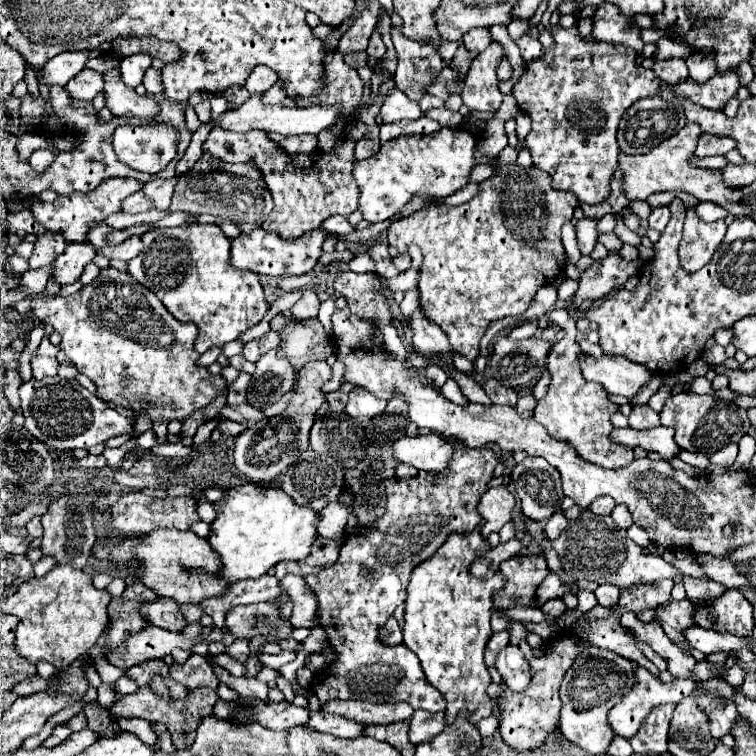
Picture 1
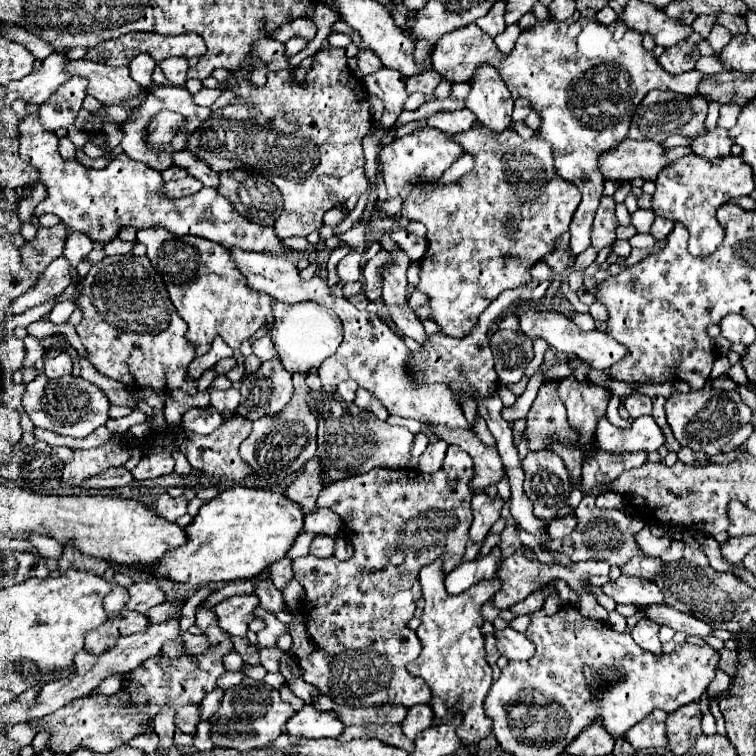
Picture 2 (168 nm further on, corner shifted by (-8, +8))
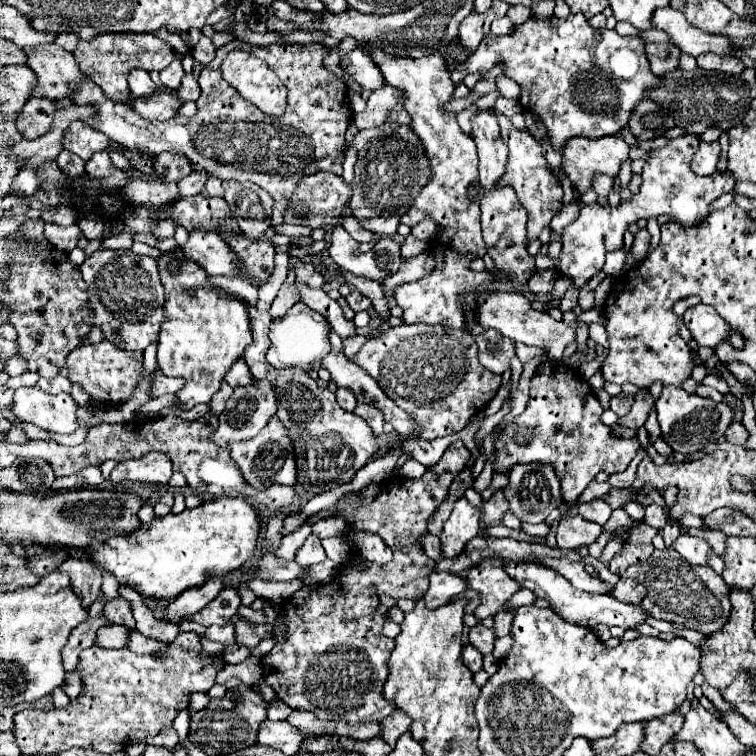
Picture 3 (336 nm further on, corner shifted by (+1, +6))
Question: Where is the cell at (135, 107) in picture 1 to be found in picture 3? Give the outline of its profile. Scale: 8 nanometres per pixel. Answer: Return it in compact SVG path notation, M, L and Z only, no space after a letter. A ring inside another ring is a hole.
M41 44L33 50L25 50L29 62L25 62L37 74L37 86L31 96L37 98L67 98L71 94L69 84L87 78L79 68L71 52L57 44Z

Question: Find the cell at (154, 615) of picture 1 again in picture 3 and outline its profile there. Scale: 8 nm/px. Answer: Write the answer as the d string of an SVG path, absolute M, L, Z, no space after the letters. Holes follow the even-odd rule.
M119 598L119 600L111 600L105 604L105 618L109 618L111 622L115 624L123 624L127 628L133 628L135 626L135 620L131 616L131 606L127 600Z

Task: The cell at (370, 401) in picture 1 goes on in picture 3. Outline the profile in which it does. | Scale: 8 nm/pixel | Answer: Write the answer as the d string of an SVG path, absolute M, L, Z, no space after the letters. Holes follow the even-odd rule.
M357 404L355 414L365 418L365 422L369 422L375 436L383 434L383 414L381 414L381 410L377 410L375 406L369 406L369 404Z

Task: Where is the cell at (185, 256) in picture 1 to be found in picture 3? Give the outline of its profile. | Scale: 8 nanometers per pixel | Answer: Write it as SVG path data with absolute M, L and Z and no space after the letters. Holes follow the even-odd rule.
M165 254L161 260L157 260L161 282L165 288L165 322L161 324L159 332L159 350L157 350L157 366L165 376L177 376L185 378L185 386L175 394L177 404L183 410L191 410L195 404L211 402L211 398L219 392L223 376L229 372L229 368L243 356L243 350L251 344L251 328L249 328L249 316L247 308L239 300L221 298L221 288L213 286L207 280L207 272L197 266L195 262L187 258L177 258L175 254Z

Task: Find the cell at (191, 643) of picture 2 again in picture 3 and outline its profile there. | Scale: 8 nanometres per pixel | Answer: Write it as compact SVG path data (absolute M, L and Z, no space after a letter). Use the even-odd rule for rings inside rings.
M133 630L129 634L129 640L127 640L127 648L131 652L137 652L137 654L147 654L147 652L157 652L159 648L163 648L165 642L159 642L159 640L153 640L153 638L147 638L143 634L139 634L137 630Z

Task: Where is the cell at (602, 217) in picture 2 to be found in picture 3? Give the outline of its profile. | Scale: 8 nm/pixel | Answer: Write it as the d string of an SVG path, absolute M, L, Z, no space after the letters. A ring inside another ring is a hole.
M685 134L669 140L667 146L661 150L653 150L643 166L643 184L637 194L631 196L629 202L621 202L617 208L601 206L601 204L585 204L579 210L579 216L565 226L565 234L561 234L561 256L559 260L551 260L551 256L537 254L535 264L537 270L559 270L563 276L571 278L573 286L583 288L587 282L603 268L605 254L623 248L623 234L625 228L639 218L651 218L659 214L671 214L675 222L683 226L697 226L709 214L709 204L725 192L733 190L733 176L727 174L711 174L711 176L697 176L691 170L693 154L698 150L699 136Z

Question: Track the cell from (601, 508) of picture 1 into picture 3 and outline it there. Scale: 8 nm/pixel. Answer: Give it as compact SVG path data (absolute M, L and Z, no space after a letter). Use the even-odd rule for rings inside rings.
M591 500L591 502L583 502L579 506L579 516L583 516L589 522L597 522L597 524L605 524L611 516L613 508L605 502L605 500Z

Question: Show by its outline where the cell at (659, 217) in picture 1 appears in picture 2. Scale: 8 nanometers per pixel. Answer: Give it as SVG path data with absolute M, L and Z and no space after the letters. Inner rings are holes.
M656 216L654 224L652 224L652 230L650 230L650 234L652 234L656 240L662 240L662 238L666 238L666 236L672 232L674 224L676 224L674 220L666 220L664 216Z

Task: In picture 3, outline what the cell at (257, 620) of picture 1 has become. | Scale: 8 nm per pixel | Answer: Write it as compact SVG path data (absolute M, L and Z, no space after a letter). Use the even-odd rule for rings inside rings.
M225 588L225 590L221 590L221 594L213 602L209 602L209 606L199 610L197 614L191 614L185 620L197 622L201 626L213 626L213 624L225 626L237 614L239 606L241 606L241 600L239 600L237 590Z

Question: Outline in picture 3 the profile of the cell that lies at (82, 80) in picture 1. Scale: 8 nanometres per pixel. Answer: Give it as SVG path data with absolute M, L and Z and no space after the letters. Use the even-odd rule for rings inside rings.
M29 98L17 116L17 130L23 138L35 140L51 130L53 118L57 114L55 102L49 98Z

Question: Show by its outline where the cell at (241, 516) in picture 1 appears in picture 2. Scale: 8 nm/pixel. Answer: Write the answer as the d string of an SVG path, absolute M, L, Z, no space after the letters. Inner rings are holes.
M234 486L220 492L214 500L206 502L194 522L186 526L188 542L182 548L166 552L166 556L154 568L154 576L170 578L176 582L188 582L194 586L210 584L210 582L234 582L234 580L248 580L258 576L270 564L282 560L286 552L294 546L298 536L304 532L304 512L292 500L286 500L280 492L270 492L262 488L248 488L248 486Z

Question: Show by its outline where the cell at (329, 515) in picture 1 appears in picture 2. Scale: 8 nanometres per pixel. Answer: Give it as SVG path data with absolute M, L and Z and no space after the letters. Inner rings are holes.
M320 508L314 514L308 514L304 518L304 530L316 532L316 534L330 534L338 536L342 532L342 518L336 516L336 512L330 512L328 508Z

